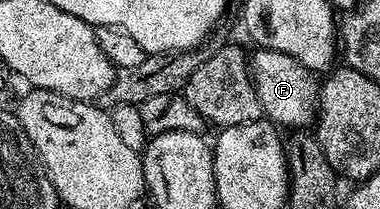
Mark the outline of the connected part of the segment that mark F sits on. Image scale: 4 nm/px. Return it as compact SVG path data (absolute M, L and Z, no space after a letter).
M262 47L256 48L253 53L253 76L255 79L255 90L257 99L261 99L263 108L263 117L274 123L276 126L284 127L289 131L303 131L308 128L307 125L316 120L319 112L319 87L320 82L312 70L306 69L301 62L293 59L293 55L285 55L281 51L273 51Z

